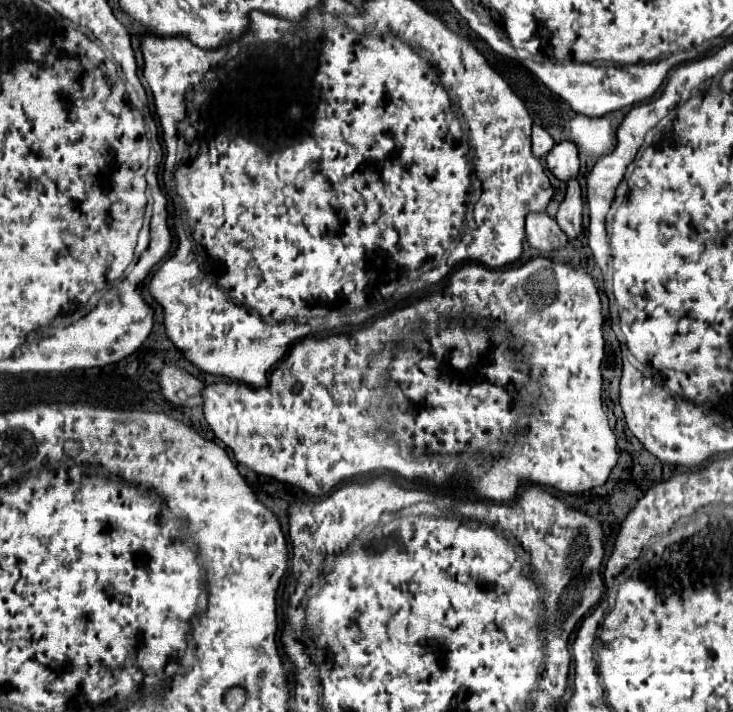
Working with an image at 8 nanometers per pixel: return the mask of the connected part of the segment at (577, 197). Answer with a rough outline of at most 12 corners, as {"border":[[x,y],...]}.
{"border":[[568,182],[556,222],[570,240],[582,234],[582,190]]}

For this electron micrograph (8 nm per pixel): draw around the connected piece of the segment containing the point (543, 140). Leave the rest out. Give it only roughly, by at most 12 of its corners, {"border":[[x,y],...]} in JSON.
{"border":[[542,126],[532,128],[532,152],[546,156],[556,144]]}

